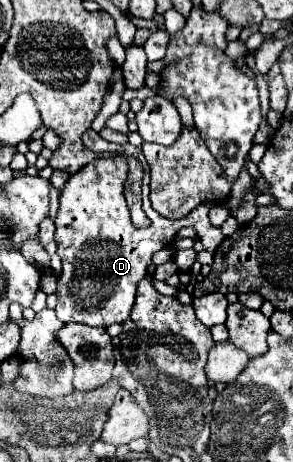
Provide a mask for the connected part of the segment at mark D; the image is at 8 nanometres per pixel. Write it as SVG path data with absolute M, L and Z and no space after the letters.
M123 155L116 157L105 157L105 159L95 159L87 167L83 167L79 173L71 175L69 181L65 183L61 197L59 197L59 213L55 219L55 241L57 241L57 253L63 259L63 271L59 275L59 287L57 287L57 307L55 313L59 321L63 323L85 323L91 327L109 327L113 323L125 323L133 303L135 303L135 291L137 283L147 275L147 265L151 263L151 255L175 239L177 231L181 227L195 227L197 237L203 241L203 247L207 251L215 251L217 245L221 243L223 235L219 227L213 227L209 223L209 209L211 205L199 205L191 215L171 221L167 217L161 217L153 209L153 223L147 229L135 229L131 225L131 219L127 215L127 203L123 197L123 187L127 181L127 161Z

